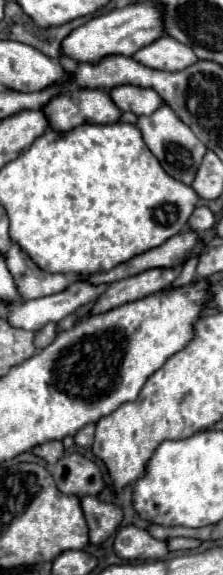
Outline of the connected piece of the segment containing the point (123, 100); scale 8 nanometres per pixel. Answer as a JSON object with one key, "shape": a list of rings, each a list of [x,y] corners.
{"shape":[[[122,84],[112,90],[108,90],[112,102],[122,110],[130,110],[136,116],[140,114],[150,114],[158,104],[162,104],[162,98],[152,90],[152,88],[142,88],[142,86],[132,86],[132,84]]]}

